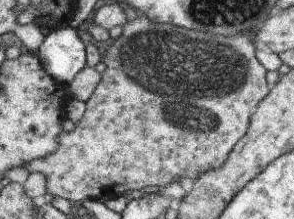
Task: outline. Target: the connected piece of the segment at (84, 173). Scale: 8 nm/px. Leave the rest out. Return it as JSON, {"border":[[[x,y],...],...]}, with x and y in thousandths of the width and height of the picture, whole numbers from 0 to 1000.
{"border":[[[466,73],[466,91],[439,100],[418,119],[418,155],[391,183],[391,201],[364,228],[364,256],[350,265],[350,292],[364,301],[364,320],[350,329],[350,365],[330,393],[316,447],[296,466],[296,502],[282,521],[282,539],[255,566],[248,603],[214,603],[207,621],[207,667],[187,703],[173,703],[167,721],[146,721],[133,740],[112,740],[105,758],[85,758],[85,776],[99,795],[112,785],[146,785],[167,813],[167,886],[207,895],[221,913],[248,913],[248,922],[282,922],[289,904],[316,904],[316,913],[378,913],[378,904],[405,904],[425,868],[486,868],[486,858],[554,858],[575,831],[609,831],[609,822],[670,822],[684,804],[697,804],[718,776],[752,776],[765,740],[779,740],[786,694],[806,676],[806,658],[840,621],[840,603],[854,594],[854,548],[881,493],[881,475],[929,420],[915,356],[908,356],[908,320],[901,301],[874,274],[867,256],[874,237],[874,201],[861,174],[847,174],[840,155],[813,155],[813,164],[786,164],[786,174],[759,174],[759,164],[731,164],[731,155],[704,155],[704,146],[650,146],[650,137],[622,137],[602,128],[588,110],[527,110],[507,73]]]}

